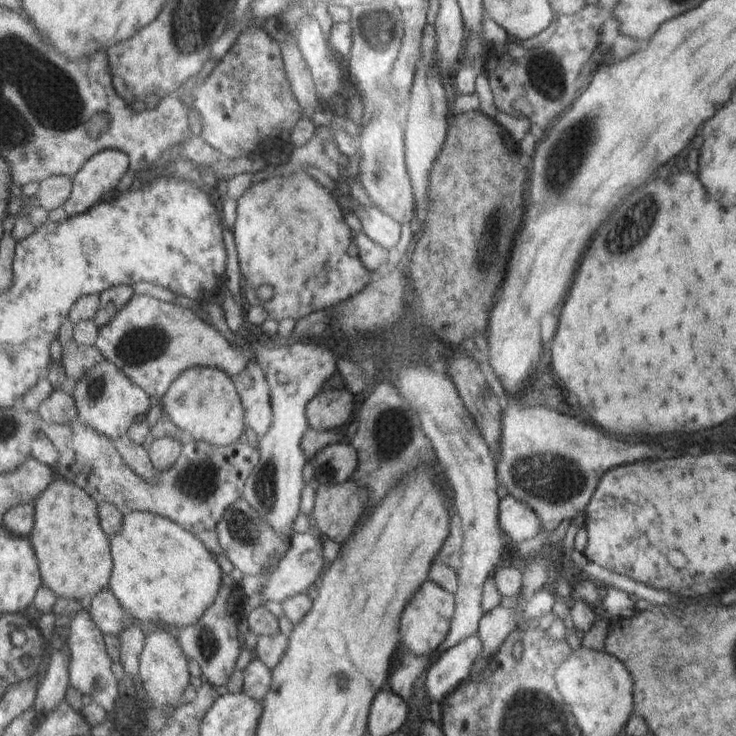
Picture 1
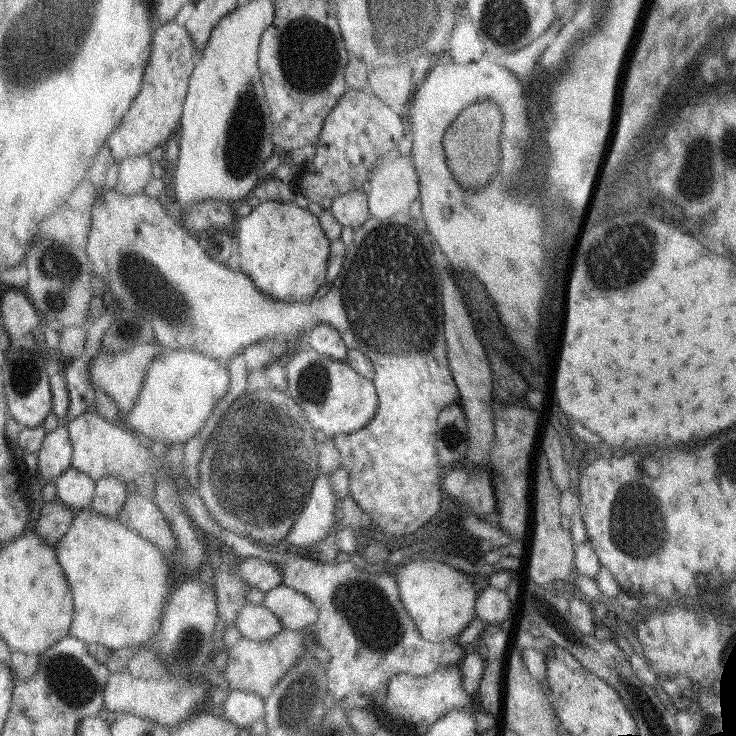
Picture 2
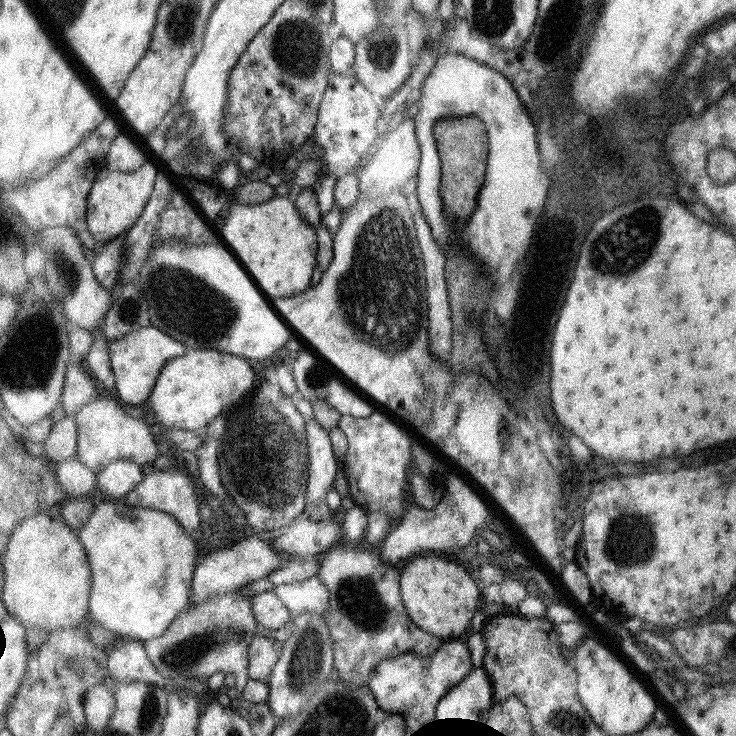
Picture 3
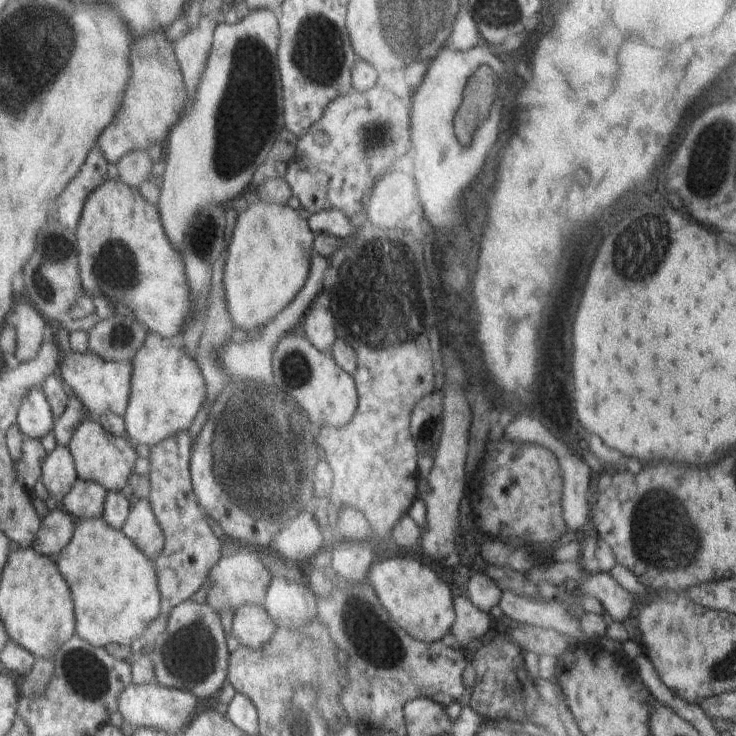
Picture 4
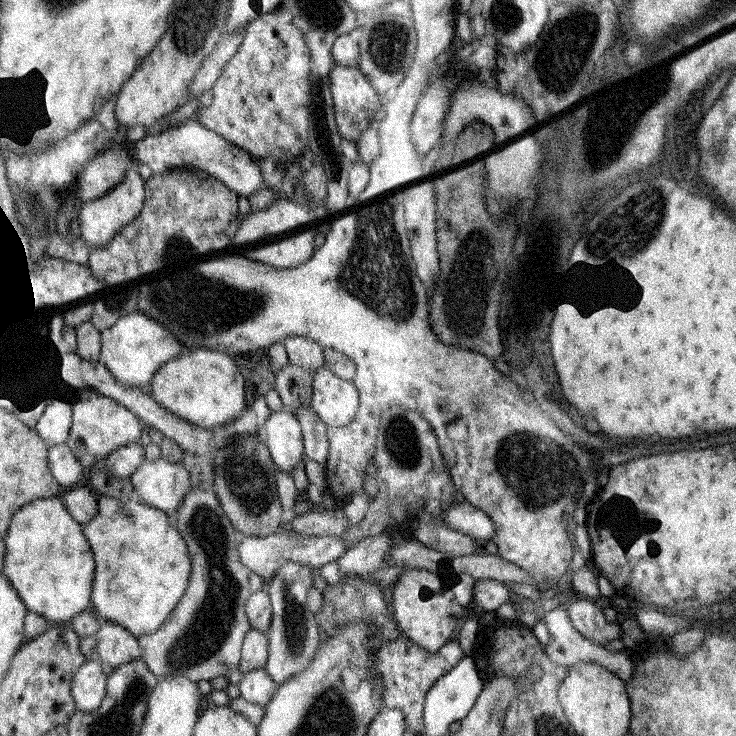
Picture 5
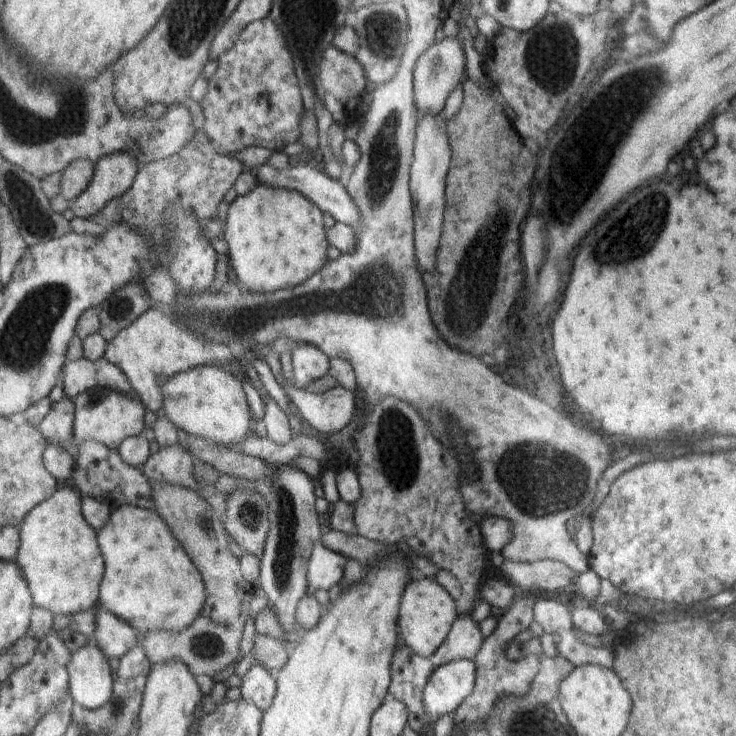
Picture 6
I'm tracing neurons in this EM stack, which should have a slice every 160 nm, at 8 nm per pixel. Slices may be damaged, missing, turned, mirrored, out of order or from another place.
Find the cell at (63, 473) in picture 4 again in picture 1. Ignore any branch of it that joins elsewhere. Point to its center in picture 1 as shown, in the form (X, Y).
(61, 408)

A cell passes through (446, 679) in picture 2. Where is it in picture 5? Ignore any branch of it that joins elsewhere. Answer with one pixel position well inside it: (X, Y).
(409, 672)

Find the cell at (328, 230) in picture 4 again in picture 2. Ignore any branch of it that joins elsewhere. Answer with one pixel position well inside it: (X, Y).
(351, 212)

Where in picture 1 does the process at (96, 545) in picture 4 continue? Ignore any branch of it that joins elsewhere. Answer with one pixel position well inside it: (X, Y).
(163, 574)

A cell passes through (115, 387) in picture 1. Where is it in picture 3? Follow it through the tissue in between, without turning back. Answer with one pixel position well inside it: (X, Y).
(106, 436)

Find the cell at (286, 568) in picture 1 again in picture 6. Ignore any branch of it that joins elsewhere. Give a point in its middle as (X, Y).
(327, 569)

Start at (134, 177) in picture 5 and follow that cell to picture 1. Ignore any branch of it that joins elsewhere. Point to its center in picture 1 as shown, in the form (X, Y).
(105, 170)

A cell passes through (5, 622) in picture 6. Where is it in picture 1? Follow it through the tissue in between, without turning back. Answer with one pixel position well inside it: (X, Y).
(13, 565)

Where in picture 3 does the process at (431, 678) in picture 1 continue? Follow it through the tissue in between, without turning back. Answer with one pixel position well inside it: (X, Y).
(459, 712)

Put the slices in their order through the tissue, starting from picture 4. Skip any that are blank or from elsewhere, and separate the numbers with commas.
4, 2, 3, 5, 6, 1

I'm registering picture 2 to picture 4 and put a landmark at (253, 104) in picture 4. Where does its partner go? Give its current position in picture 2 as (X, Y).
(252, 112)

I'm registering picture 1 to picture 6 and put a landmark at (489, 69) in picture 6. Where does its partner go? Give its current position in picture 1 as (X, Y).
(483, 75)

